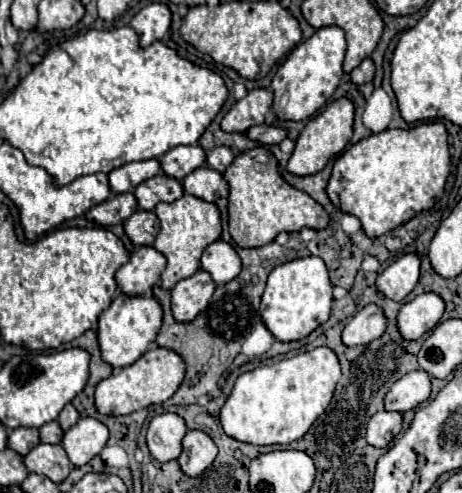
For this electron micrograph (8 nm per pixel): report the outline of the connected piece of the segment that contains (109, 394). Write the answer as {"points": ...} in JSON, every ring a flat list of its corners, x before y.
{"points":[[152,346,144,356,140,356,134,364,114,370,112,376,102,380,96,388,94,402,96,410,106,416,126,416,136,410,148,408,152,404,166,402,182,384,184,380,184,362,176,352,168,348]]}

